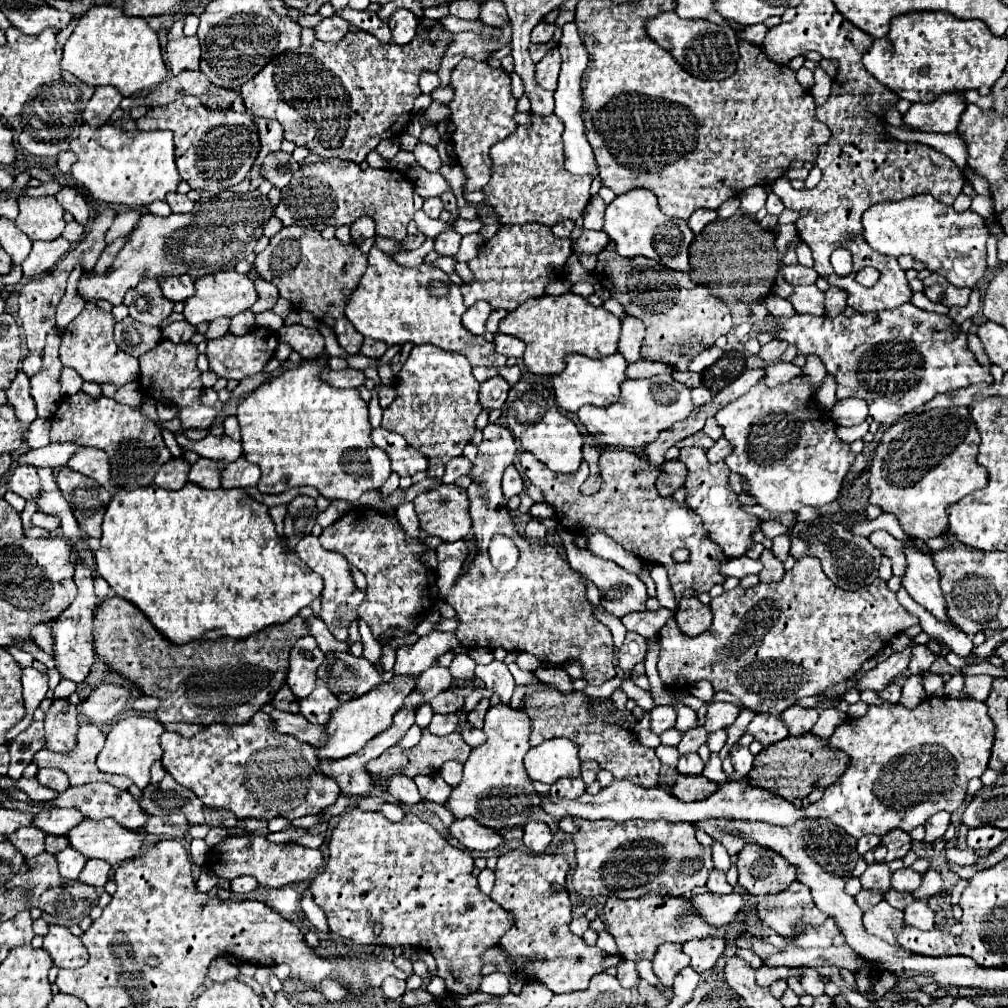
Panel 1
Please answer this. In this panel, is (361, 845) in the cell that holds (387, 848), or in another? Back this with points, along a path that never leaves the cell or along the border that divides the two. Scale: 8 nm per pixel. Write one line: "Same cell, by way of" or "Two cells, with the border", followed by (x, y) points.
Same cell, by way of (365, 849)

